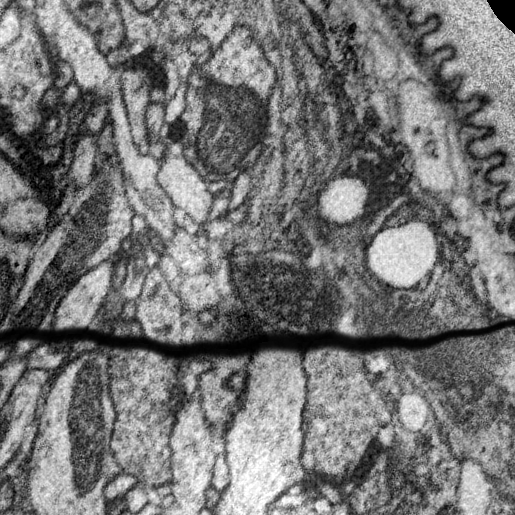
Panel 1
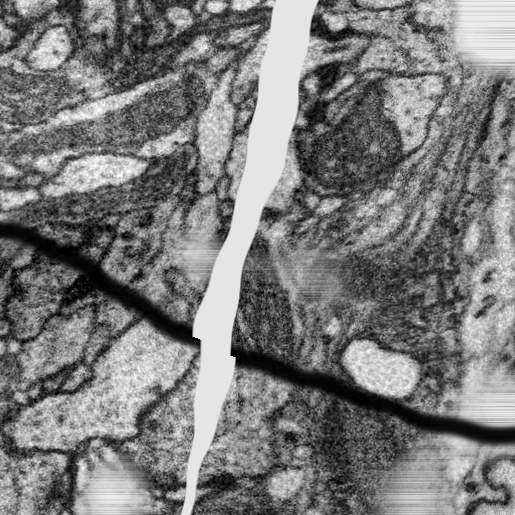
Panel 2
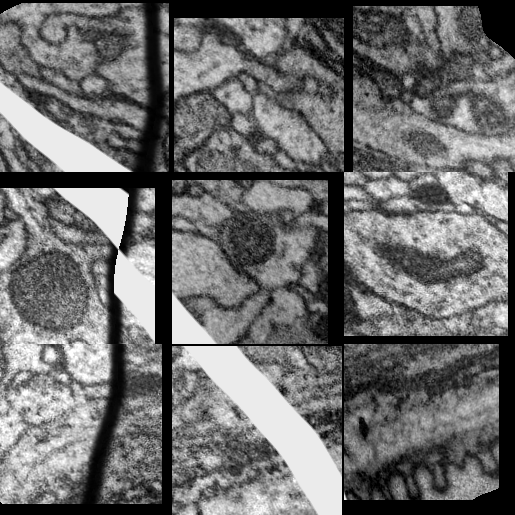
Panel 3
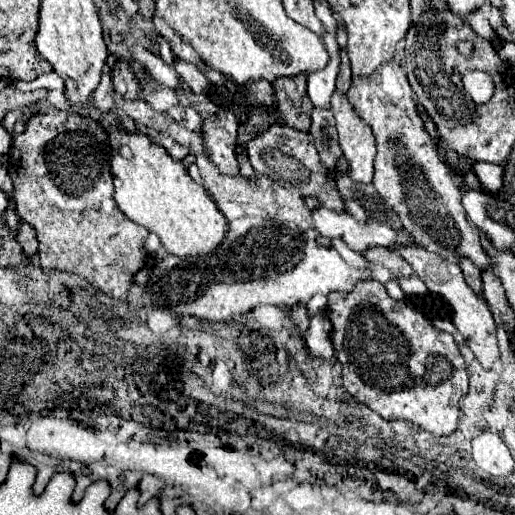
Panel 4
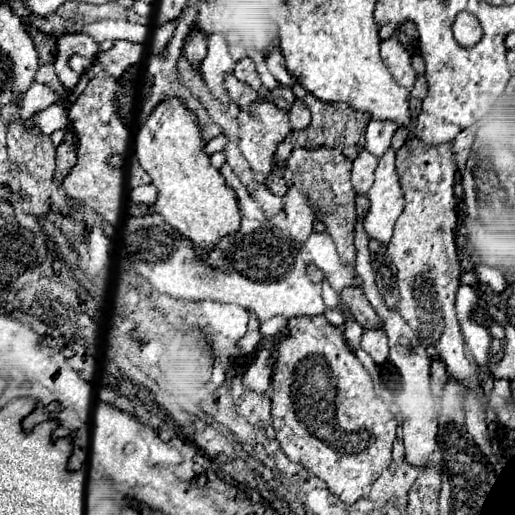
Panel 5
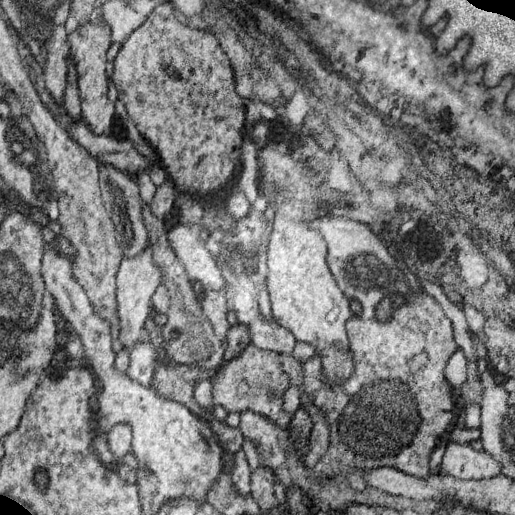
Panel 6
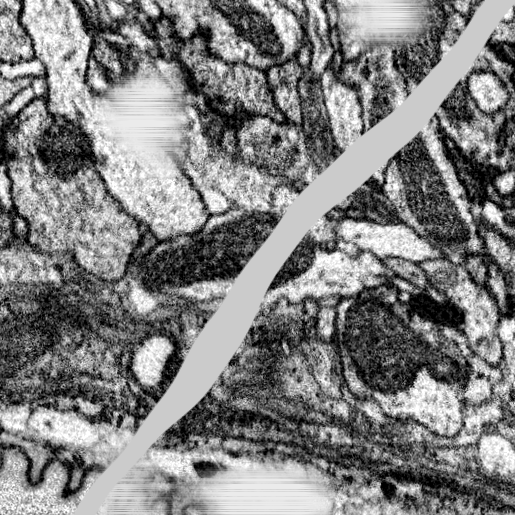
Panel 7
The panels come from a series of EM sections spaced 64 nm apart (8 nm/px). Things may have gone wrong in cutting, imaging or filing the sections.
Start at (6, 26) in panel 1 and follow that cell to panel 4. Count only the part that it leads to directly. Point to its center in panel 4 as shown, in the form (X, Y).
(510, 228)

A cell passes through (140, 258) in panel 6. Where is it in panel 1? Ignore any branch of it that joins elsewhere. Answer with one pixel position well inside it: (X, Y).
(80, 304)

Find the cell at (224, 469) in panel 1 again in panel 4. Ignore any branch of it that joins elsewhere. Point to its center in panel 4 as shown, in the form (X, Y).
(102, 99)

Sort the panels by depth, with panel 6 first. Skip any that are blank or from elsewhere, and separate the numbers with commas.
6, 3, 5, 4, 7, 2, 1

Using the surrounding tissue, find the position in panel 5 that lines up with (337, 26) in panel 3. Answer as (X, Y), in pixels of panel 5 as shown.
(487, 181)

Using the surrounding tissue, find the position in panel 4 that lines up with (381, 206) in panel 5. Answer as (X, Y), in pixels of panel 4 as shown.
(352, 157)

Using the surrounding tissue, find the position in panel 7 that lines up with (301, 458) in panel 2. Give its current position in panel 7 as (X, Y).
(43, 265)

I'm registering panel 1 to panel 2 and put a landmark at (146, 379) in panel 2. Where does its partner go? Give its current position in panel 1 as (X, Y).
(281, 414)

